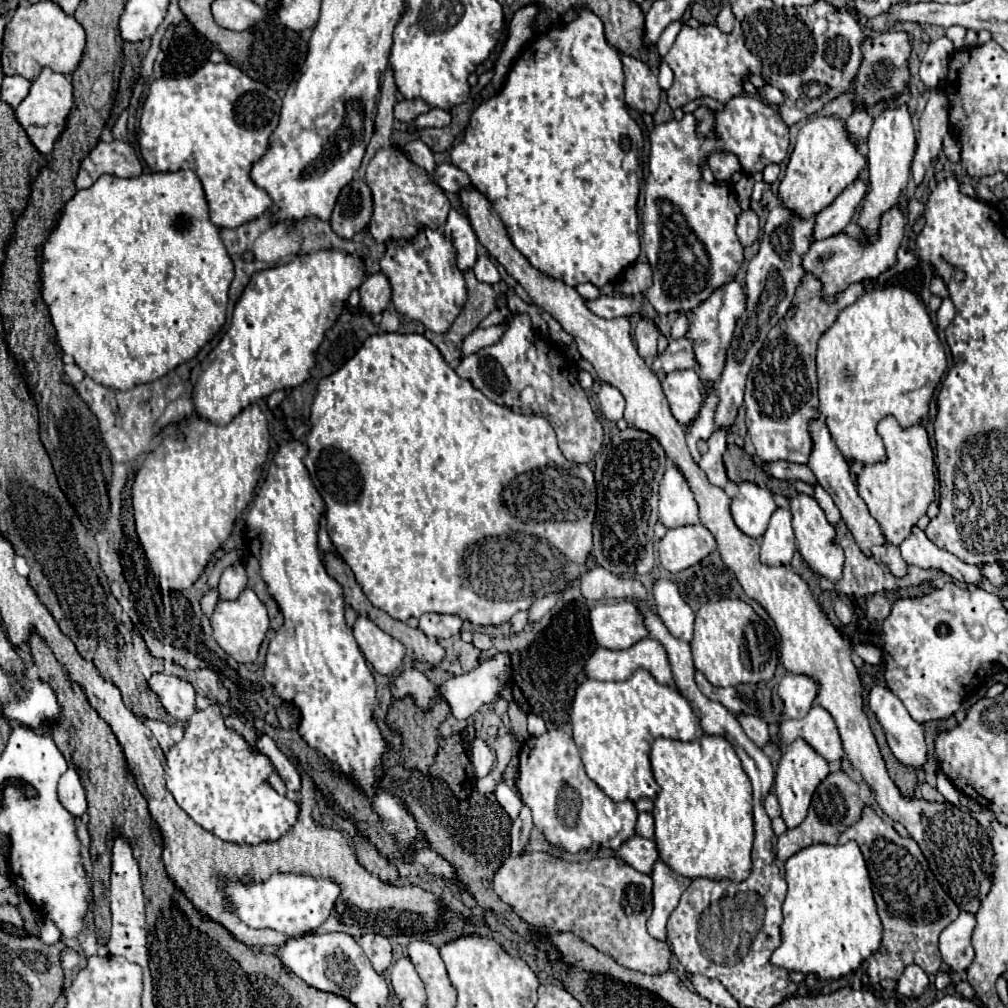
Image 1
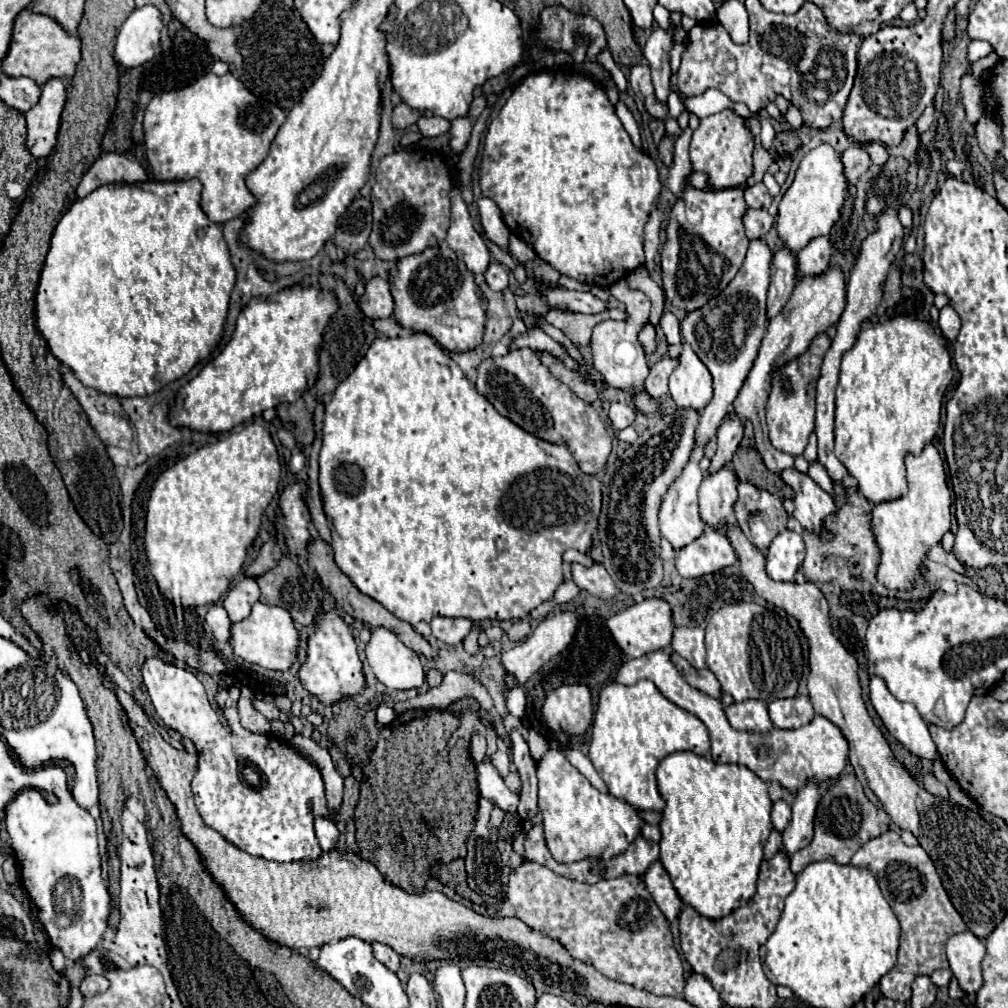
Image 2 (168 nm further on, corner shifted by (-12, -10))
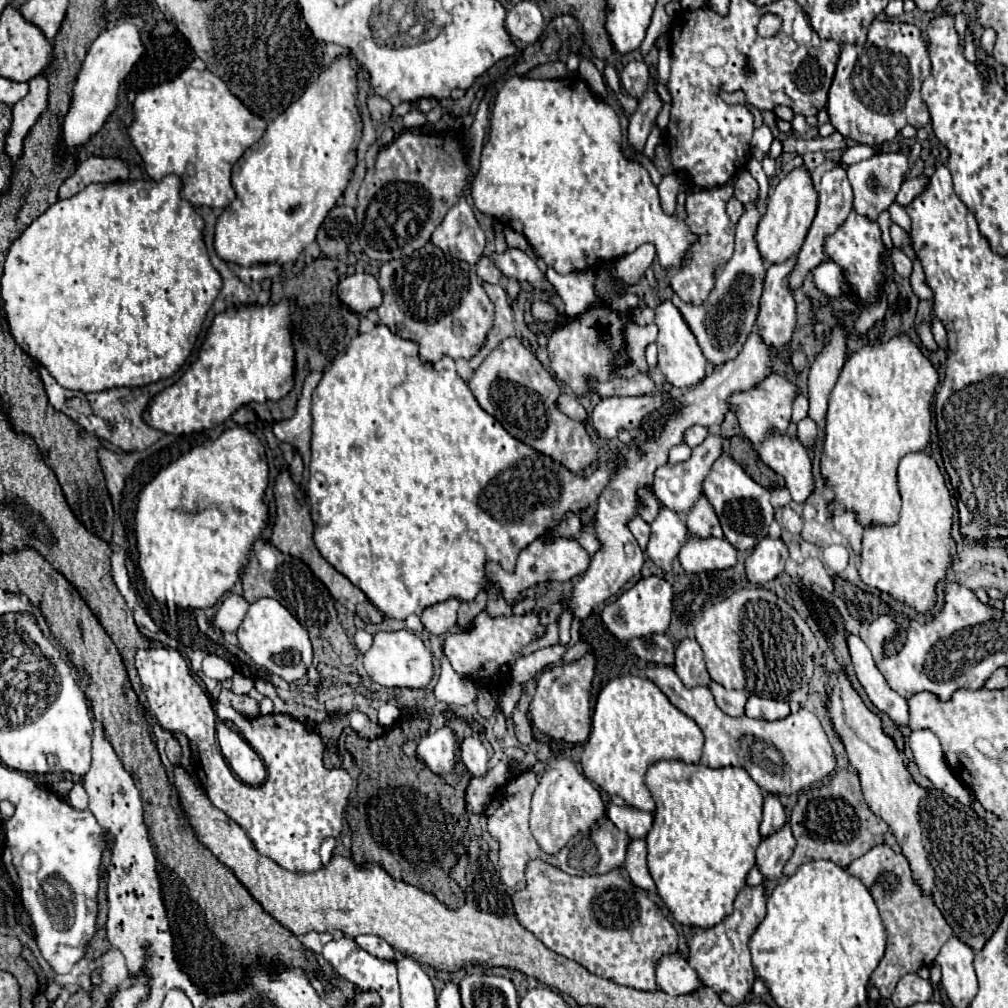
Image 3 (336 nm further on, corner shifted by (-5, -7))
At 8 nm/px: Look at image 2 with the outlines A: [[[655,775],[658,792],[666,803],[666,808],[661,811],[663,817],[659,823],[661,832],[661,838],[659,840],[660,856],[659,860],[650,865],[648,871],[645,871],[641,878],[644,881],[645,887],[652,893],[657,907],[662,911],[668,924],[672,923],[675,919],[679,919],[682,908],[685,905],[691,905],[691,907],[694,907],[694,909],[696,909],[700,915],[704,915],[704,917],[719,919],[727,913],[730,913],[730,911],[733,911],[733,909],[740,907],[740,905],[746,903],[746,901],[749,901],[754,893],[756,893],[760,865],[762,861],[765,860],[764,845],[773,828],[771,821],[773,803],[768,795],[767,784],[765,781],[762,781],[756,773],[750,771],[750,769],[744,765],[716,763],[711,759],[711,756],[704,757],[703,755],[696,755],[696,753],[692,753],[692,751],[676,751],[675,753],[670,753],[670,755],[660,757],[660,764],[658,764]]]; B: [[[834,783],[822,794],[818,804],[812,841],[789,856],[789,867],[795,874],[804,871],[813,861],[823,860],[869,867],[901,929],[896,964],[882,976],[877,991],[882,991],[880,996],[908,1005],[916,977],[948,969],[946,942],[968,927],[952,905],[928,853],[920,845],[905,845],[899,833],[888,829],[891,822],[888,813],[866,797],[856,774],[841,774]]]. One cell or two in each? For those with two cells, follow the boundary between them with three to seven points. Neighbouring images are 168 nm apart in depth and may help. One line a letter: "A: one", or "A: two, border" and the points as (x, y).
A: two, border (659, 860), (677, 894), (685, 904)
B: two, border (889, 830), (885, 830), (864, 842), (853, 853), (850, 858), (851, 863)

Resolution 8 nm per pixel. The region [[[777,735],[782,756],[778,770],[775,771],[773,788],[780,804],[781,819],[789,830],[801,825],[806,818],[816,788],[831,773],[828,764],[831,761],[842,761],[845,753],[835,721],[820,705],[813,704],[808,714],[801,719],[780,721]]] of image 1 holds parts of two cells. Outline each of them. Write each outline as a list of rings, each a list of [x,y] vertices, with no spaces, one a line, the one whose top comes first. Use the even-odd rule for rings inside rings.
[[[813,704],[808,714],[801,719],[780,721],[777,735],[781,747],[791,745],[799,738],[806,741],[828,763],[842,761],[845,757],[836,723],[820,705]]]
[[[795,739],[791,745],[782,747],[778,770],[775,771],[774,792],[781,809],[781,819],[787,830],[795,829],[806,818],[813,794],[830,772],[828,761],[818,755],[806,741]]]

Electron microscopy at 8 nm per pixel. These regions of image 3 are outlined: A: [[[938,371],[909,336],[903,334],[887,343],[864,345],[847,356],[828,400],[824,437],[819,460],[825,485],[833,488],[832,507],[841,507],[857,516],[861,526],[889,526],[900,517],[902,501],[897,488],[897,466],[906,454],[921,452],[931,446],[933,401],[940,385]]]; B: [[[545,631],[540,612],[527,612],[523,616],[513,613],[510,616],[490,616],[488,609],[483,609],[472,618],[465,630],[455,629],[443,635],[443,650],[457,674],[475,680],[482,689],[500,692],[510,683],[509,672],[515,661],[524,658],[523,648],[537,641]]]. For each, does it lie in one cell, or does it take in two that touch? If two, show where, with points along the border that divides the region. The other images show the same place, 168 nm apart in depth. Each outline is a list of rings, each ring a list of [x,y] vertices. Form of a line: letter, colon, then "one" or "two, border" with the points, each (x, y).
A: one
B: one

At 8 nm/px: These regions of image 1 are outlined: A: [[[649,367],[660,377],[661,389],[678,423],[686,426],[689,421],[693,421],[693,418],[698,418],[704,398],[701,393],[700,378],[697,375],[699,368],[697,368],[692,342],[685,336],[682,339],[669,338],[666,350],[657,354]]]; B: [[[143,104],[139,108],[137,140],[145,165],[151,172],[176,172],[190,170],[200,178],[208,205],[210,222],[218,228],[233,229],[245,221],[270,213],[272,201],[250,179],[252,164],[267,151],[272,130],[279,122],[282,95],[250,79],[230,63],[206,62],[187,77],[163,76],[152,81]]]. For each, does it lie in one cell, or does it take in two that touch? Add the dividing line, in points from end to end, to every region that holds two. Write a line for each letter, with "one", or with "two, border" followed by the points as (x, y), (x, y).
A: two, border (696, 372), (692, 368), (675, 368), (660, 377)
B: one

